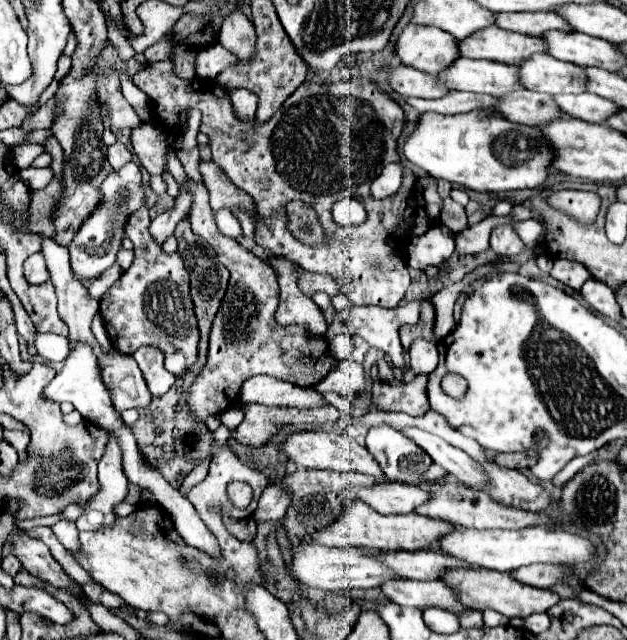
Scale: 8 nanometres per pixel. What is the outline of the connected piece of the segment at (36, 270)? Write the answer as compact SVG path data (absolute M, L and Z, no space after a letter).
M41 252L33 254L25 260L25 278L31 284L43 284L49 278L49 270L45 268L45 260L43 260Z

